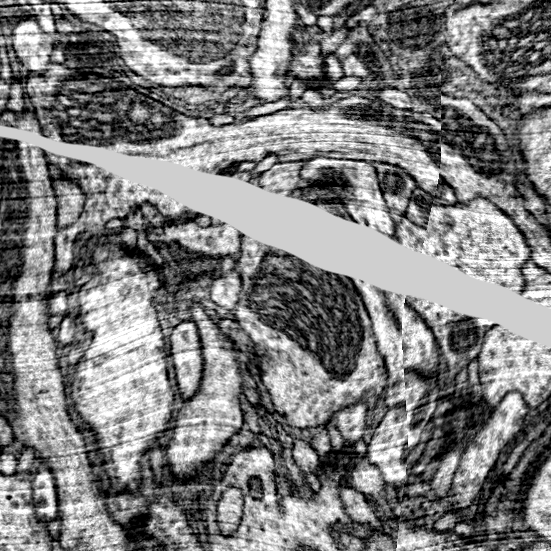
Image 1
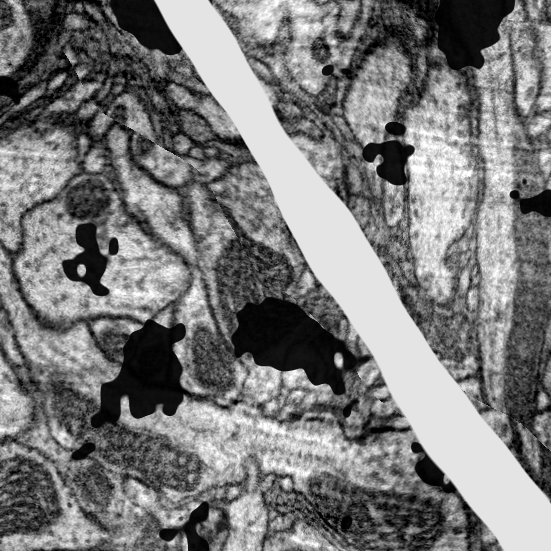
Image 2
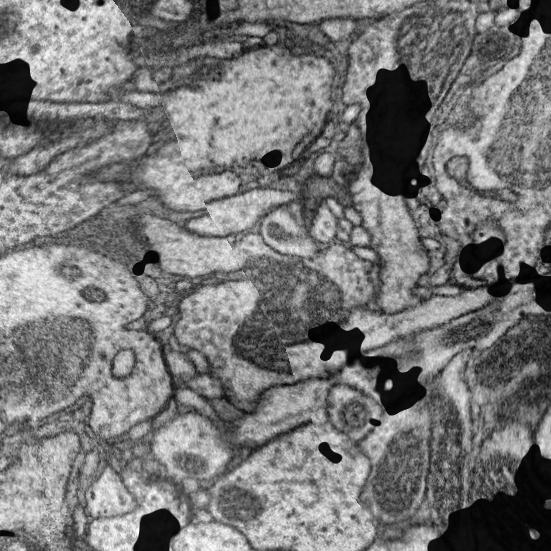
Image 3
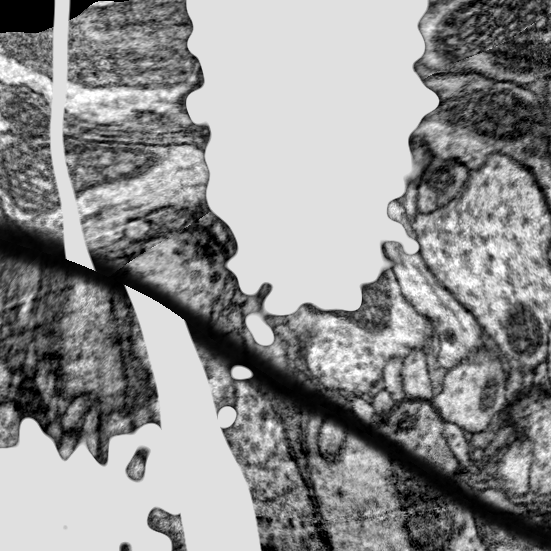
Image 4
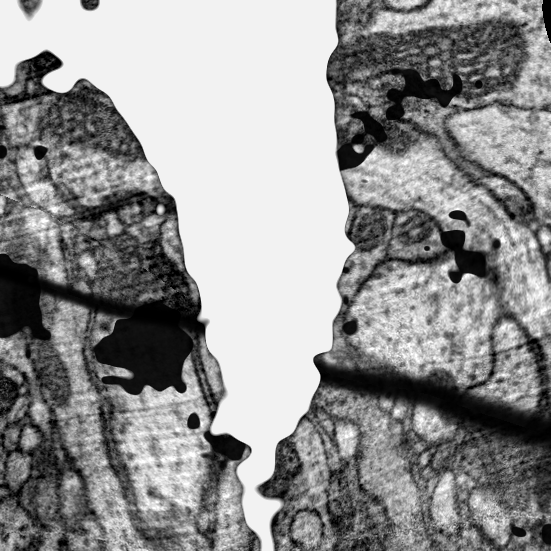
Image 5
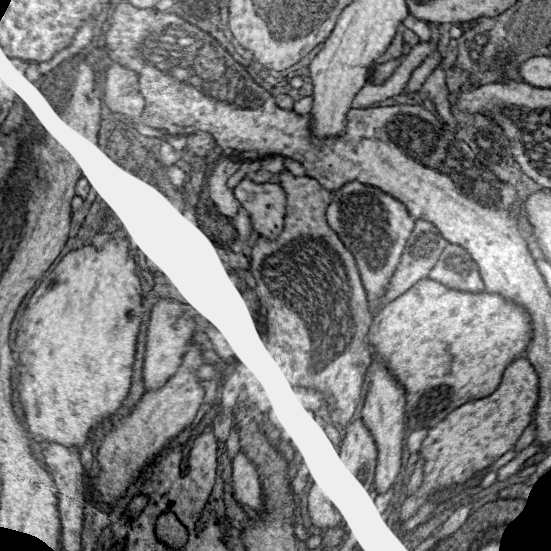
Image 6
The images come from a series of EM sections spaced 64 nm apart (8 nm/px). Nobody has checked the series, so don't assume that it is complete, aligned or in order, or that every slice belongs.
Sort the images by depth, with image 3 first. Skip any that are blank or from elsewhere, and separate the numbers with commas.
3, 4, 1, 2, 6, 5

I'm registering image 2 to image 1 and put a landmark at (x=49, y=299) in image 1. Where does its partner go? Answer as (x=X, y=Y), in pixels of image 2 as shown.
(x=481, y=306)

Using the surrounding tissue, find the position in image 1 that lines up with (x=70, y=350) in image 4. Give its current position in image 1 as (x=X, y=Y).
(x=24, y=399)

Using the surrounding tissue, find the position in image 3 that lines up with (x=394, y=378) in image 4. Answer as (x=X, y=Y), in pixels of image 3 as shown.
(x=185, y=358)

